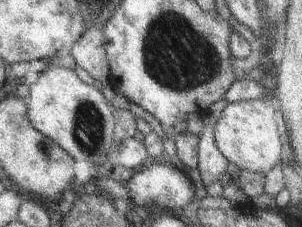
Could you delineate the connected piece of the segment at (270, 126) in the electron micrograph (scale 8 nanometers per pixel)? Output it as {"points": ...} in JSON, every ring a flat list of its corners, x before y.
{"points":[[271,98,232,102,221,112,216,122,214,139,218,151,240,170,267,172,284,159,280,129,276,121,278,109]]}

